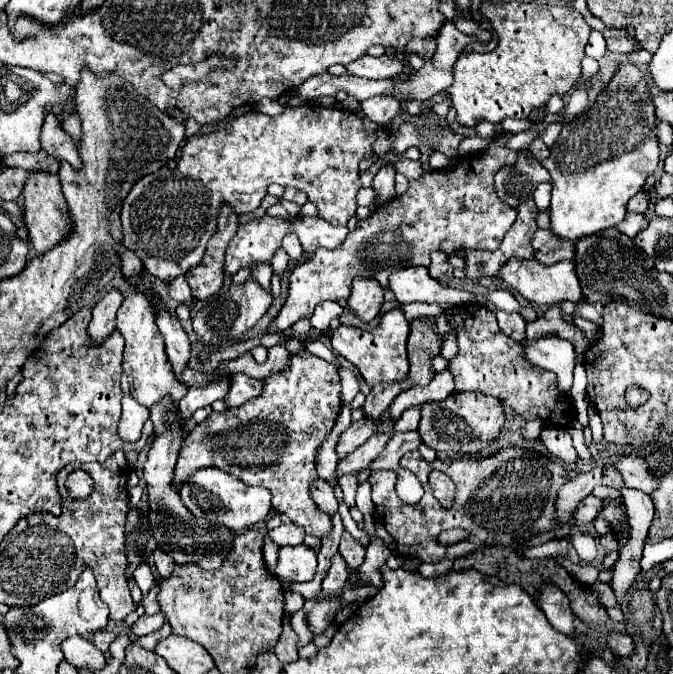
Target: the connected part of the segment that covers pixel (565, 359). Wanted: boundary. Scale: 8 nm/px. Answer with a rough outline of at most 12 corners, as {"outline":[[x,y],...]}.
{"outline":[[556,335],[530,341],[524,357],[536,367],[562,373],[570,391],[574,345]]}

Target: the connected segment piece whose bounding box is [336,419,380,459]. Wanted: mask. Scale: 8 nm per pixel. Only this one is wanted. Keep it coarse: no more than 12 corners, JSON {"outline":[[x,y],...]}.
{"outline":[[352,423],[338,439],[338,459],[376,433],[380,423]]}

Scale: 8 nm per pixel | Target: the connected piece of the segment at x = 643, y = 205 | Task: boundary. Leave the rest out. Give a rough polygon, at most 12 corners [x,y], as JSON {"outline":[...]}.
{"outline":[[644,191],[628,201],[628,211],[646,213],[650,199]]}

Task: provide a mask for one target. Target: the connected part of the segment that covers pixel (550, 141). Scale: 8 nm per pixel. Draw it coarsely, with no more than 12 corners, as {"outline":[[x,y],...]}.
{"outline":[[564,123],[548,125],[541,136],[550,148],[556,142]]}

